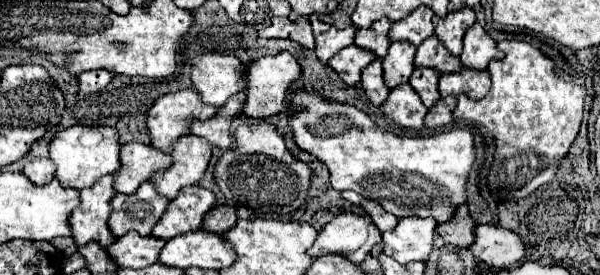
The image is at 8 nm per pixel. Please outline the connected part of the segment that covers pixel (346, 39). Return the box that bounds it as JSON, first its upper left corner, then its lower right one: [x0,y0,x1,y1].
[310,16,356,64]

